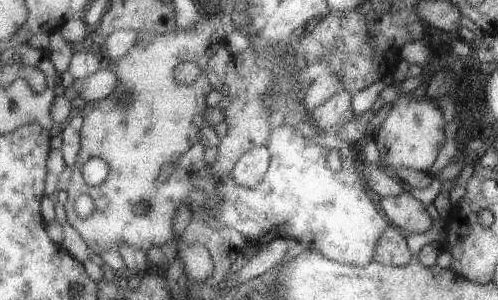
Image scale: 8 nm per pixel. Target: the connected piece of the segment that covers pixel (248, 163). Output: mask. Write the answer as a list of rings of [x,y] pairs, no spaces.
[[[254,146],[241,156],[230,174],[240,185],[257,186],[268,172],[270,157],[267,146]]]

